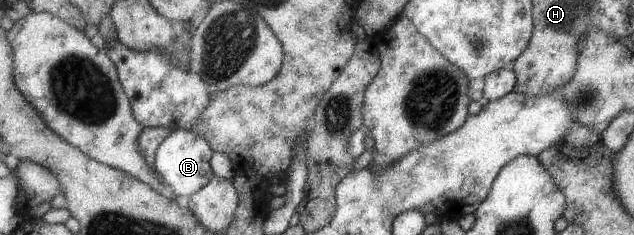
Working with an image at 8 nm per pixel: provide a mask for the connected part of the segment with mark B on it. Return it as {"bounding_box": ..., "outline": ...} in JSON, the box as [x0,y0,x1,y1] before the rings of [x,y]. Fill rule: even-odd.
{"bounding_box":[154,128,214,196],"outline":[[[174,128],[164,140],[155,148],[154,170],[163,180],[174,195],[192,196],[198,192],[211,179],[210,159],[214,151],[207,144],[206,140],[199,138],[195,132]]]}

